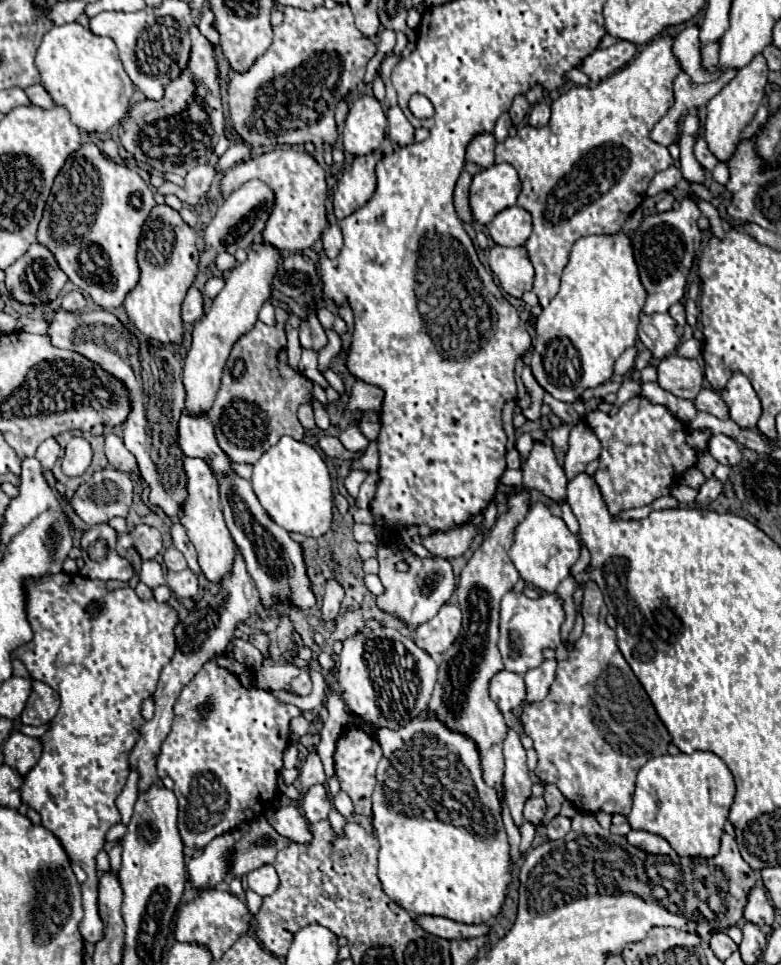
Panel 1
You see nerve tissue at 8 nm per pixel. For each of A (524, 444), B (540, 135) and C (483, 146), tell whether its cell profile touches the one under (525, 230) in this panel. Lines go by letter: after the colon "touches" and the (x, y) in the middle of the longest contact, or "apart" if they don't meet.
A: apart
B: touches (531, 219)
C: apart

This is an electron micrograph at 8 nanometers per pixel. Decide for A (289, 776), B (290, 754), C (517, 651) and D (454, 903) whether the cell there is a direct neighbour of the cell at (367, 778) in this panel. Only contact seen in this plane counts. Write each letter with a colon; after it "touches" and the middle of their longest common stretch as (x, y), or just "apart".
A: apart
B: apart
C: apart
D: touches (371, 799)

